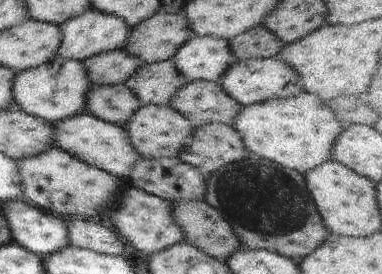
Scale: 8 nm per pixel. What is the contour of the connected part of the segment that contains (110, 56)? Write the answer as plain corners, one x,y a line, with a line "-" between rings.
125,49
108,51
83,60
93,86
122,85
135,72
140,62

